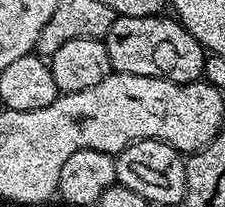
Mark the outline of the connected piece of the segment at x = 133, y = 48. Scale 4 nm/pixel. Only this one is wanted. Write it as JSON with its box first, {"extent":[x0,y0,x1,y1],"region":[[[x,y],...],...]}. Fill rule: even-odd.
{"extent":[103,16,207,85],"region":[[[114,16],[111,31],[103,39],[109,56],[109,67],[114,73],[147,75],[167,79],[180,85],[202,80],[207,51],[172,16],[123,17]]]}

